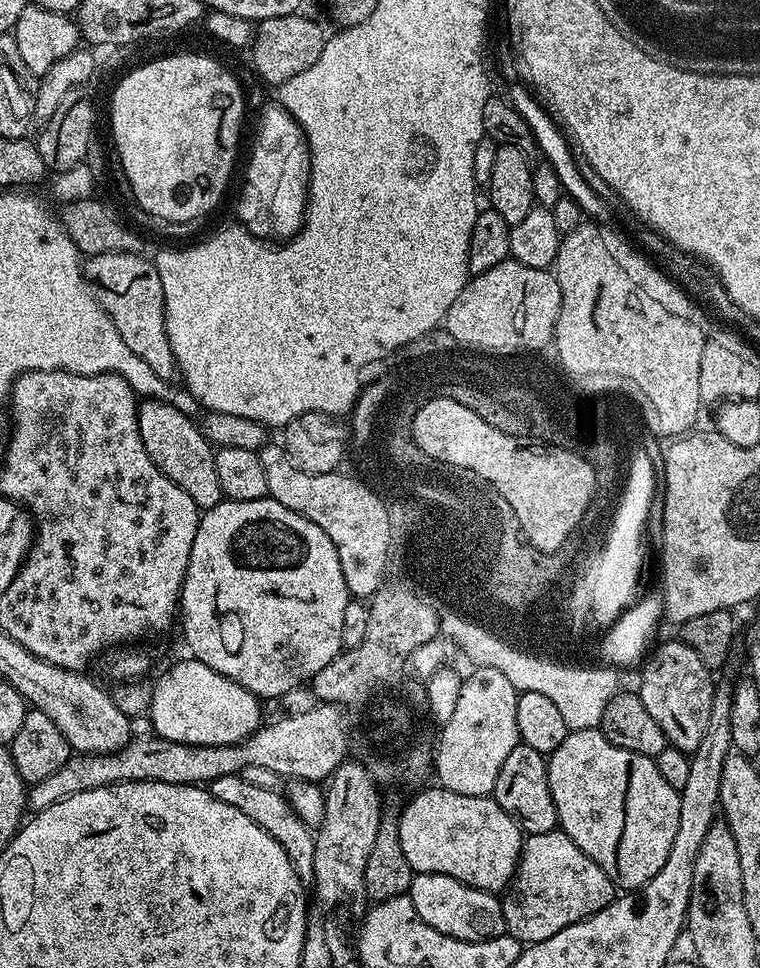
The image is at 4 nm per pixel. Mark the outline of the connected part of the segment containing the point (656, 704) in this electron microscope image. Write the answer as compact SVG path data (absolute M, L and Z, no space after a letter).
M679 642L664 644L652 657L650 656L647 657L648 665L640 676L640 688L638 687L642 706L646 706L654 722L662 726L664 739L671 747L689 754L694 753L698 750L698 742L702 742L702 734L706 734L706 722L710 722L710 706L714 702L716 693L716 684L714 679L712 680L713 673L702 662L702 658L698 658L694 650L690 650L690 646Z

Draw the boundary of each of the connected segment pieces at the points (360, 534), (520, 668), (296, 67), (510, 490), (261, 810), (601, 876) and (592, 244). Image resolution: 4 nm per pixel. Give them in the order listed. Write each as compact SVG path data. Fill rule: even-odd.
M265 443L259 453L262 458L262 470L266 470L268 496L277 500L282 506L286 506L286 510L294 510L294 514L302 514L302 518L306 518L310 522L322 526L322 530L326 530L330 542L334 542L334 546L338 550L338 558L342 562L342 574L346 578L348 591L353 597L371 598L375 596L381 581L386 576L380 570L384 562L385 548L388 545L389 519L386 509L377 503L376 497L372 496L372 493L361 488L360 484L344 479L340 470L324 474L312 474L298 470L284 452L283 443Z
M445 611L440 618L441 629L452 630L452 635L448 640L456 644L456 648L468 660L473 660L476 668L493 668L498 670L498 674L506 674L510 682L516 687L517 693L533 692L543 694L558 706L558 711L562 713L562 718L566 721L569 730L577 732L587 728L599 728L602 710L610 702L610 698L618 691L616 685L617 674L611 667L597 666L573 666L562 665L538 666L529 658L520 656L520 652L513 652L514 647L505 647L499 644L500 640L492 639L486 632L481 632L480 628L474 628L461 620L455 620L455 616L450 611Z
M304 15L266 18L255 25L250 45L252 64L266 83L273 86L285 84L294 78L294 74L302 74L302 70L310 70L310 66L318 62L318 54L322 54L324 49L326 31L318 21Z
M448 397L426 402L416 421L416 434L420 438L420 444L423 444L425 454L430 458L474 470L492 483L513 507L524 540L539 551L558 551L568 536L581 527L580 520L585 519L587 508L594 504L592 495L596 492L598 472L580 452L578 454L572 448L557 448L555 444L547 442L530 442L527 436L511 436L502 430L494 430L494 426L478 418L474 410Z
M244 774L218 778L214 785L215 796L230 806L240 808L242 814L246 814L246 818L258 822L258 826L262 826L262 830L270 833L283 846L298 875L301 878L311 877L314 846L316 845L313 833L299 819L279 791L276 793L272 788L263 788L260 784L251 784L247 780L248 778Z
M557 830L528 836L524 841L524 847L520 850L520 859L522 866L517 867L502 903L507 935L519 940L521 945L537 944L546 938L554 938L554 934L558 934L558 930L566 930L566 926L576 924L587 916L592 916L612 903L614 899L612 879L565 832Z
M585 222L578 225L573 232L563 233L560 241L560 249L556 255L554 265L554 275L563 284L564 290L564 311L560 316L560 350L564 360L568 360L569 368L616 368L616 372L628 372L628 376L636 376L640 384L644 384L644 392L652 396L652 404L656 404L656 412L660 412L660 420L664 420L664 428L668 428L668 438L677 434L684 434L688 427L696 420L696 415L700 412L702 401L698 390L698 374L702 366L702 346L706 339L706 327L700 321L700 312L692 305L692 300L671 280L668 276L663 276L646 257L640 252L635 252L612 226L601 226L596 222Z

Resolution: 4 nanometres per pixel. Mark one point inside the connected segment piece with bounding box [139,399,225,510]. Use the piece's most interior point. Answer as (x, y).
(174, 441)

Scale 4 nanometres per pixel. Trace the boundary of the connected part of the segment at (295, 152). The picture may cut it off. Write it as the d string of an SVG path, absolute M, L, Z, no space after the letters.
M279 104L266 107L260 116L236 204L239 218L237 221L241 227L247 229L256 239L291 239L303 227L310 176L311 156L308 140L300 124Z

